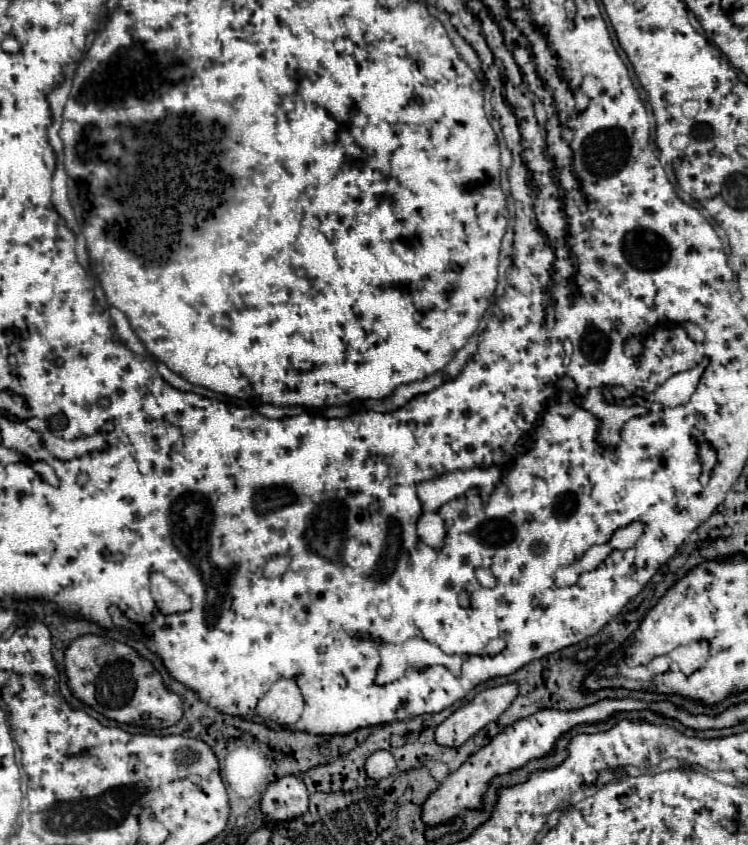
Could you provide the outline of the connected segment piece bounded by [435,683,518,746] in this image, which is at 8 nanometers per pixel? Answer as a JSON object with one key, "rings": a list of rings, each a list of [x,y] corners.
{"rings":[[[506,683],[499,687],[481,690],[471,702],[457,708],[435,730],[435,738],[443,746],[461,746],[479,730],[498,717],[512,704],[518,686]]]}

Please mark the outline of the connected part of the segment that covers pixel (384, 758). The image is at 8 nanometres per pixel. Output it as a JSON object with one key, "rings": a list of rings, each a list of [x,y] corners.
{"rings":[[[377,750],[369,756],[367,764],[365,764],[365,770],[367,770],[367,776],[373,778],[373,780],[381,780],[381,778],[387,778],[395,772],[395,758],[391,756],[391,752],[387,750]]]}

